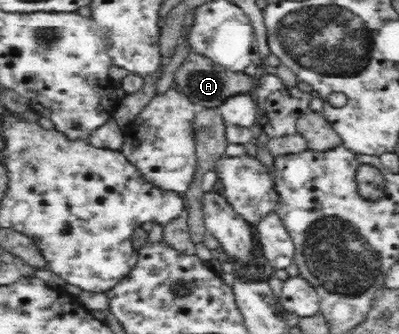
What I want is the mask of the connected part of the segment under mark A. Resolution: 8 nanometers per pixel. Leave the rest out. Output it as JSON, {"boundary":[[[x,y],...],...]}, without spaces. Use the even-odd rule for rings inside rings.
{"boundary":[[[188,52],[185,61],[174,72],[174,86],[185,94],[195,105],[201,108],[216,109],[228,98],[238,94],[249,94],[253,90],[252,78],[244,72],[224,70],[223,66],[214,64],[205,56]]]}

